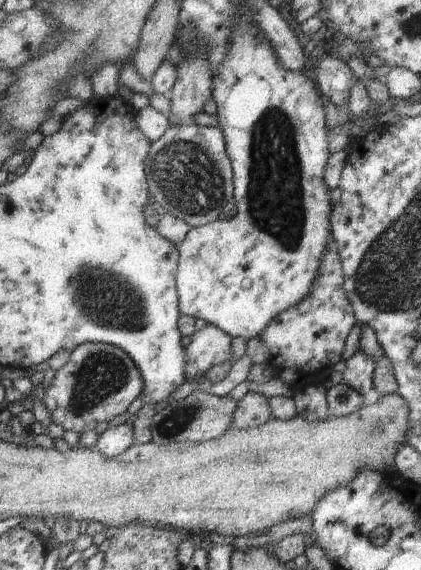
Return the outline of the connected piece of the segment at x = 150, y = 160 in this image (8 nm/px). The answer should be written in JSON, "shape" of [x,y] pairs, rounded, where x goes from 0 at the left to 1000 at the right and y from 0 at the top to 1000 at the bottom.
{"shape":[[[451,214],[406,221],[380,247],[361,254],[347,281],[349,319],[359,344],[394,374],[444,391],[456,402],[511,389],[530,375],[530,363],[553,349],[553,293],[539,272],[534,237],[518,223],[477,223]]]}

